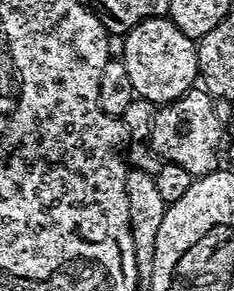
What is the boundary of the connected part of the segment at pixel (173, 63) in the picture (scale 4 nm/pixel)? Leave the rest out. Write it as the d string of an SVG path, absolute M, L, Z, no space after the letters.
M168 17L146 19L138 23L124 37L125 49L122 60L134 83L137 98L152 101L156 107L169 105L197 84L200 64L196 54L197 42L182 35Z

